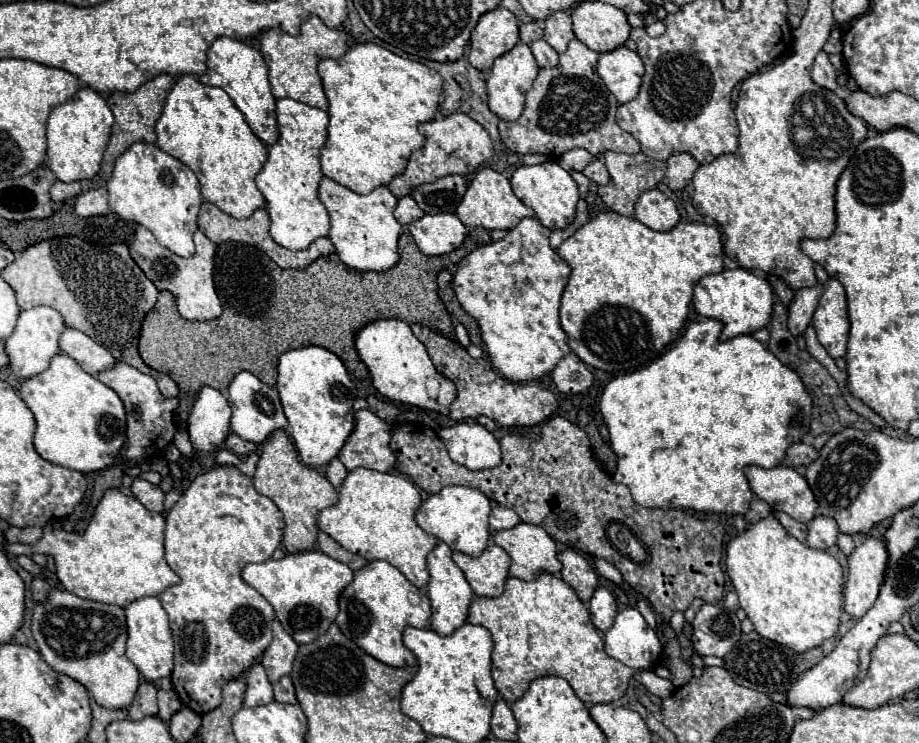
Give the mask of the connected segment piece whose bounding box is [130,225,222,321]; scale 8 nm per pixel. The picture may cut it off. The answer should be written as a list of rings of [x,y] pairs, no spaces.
[[[136,227],[136,237],[134,243],[130,245],[130,253],[134,261],[140,265],[140,269],[146,273],[146,277],[162,291],[170,291],[176,297],[178,311],[182,317],[190,321],[210,321],[222,315],[222,303],[216,295],[214,289],[214,253],[216,245],[202,233],[194,233],[194,243],[196,243],[196,253],[194,257],[178,257],[166,247],[162,247],[156,237],[146,229],[146,227]]]

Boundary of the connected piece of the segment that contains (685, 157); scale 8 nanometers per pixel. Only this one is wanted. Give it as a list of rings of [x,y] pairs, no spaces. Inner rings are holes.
[[[672,153],[666,161],[666,183],[670,189],[684,189],[700,163],[690,153]]]

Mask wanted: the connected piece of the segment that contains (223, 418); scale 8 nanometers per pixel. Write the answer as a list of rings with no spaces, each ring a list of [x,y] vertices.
[[[202,387],[188,417],[188,433],[194,449],[214,451],[230,433],[232,409],[226,395],[212,387]]]

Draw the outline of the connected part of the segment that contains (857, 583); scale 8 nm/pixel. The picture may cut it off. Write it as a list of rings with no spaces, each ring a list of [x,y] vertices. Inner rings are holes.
[[[868,537],[848,559],[848,579],[844,583],[844,611],[860,619],[876,601],[884,581],[888,553],[882,539]]]

